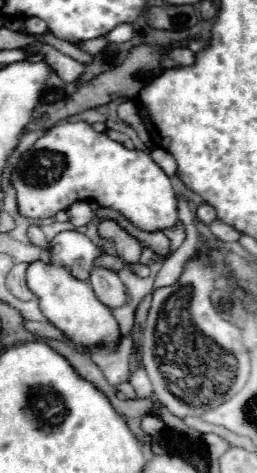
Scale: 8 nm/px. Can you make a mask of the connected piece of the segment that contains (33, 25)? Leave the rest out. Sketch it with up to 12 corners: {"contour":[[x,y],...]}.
{"contour":[[36,16],[26,18],[28,34],[44,34],[46,22]]}

